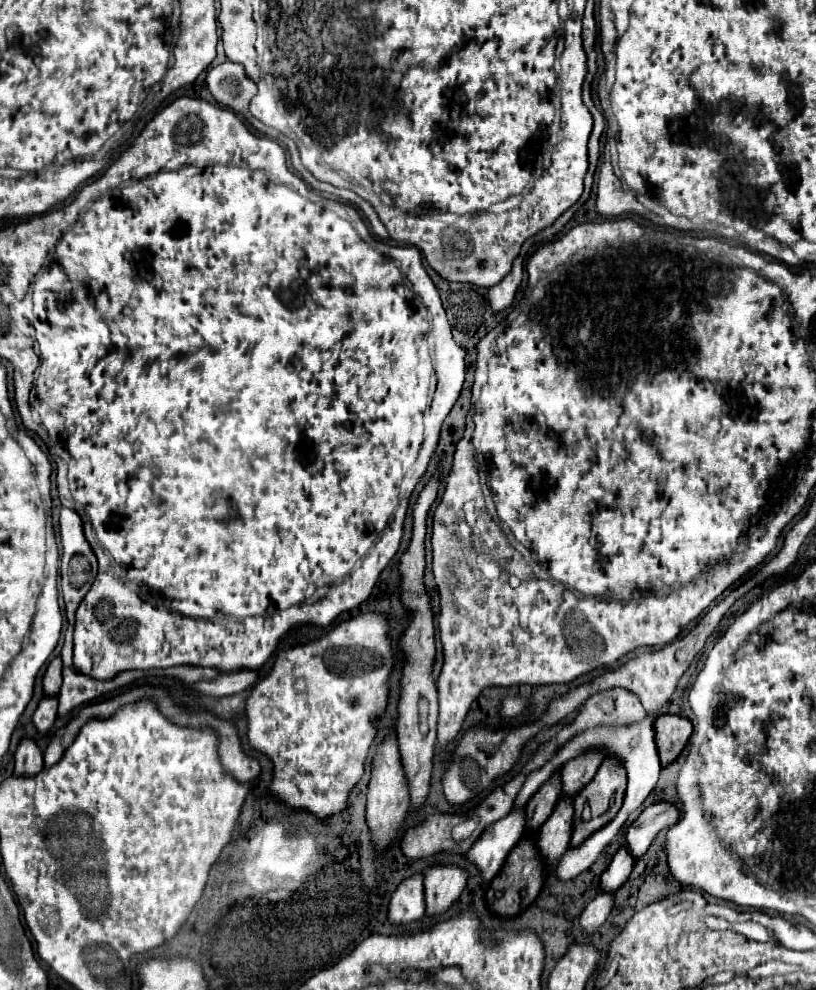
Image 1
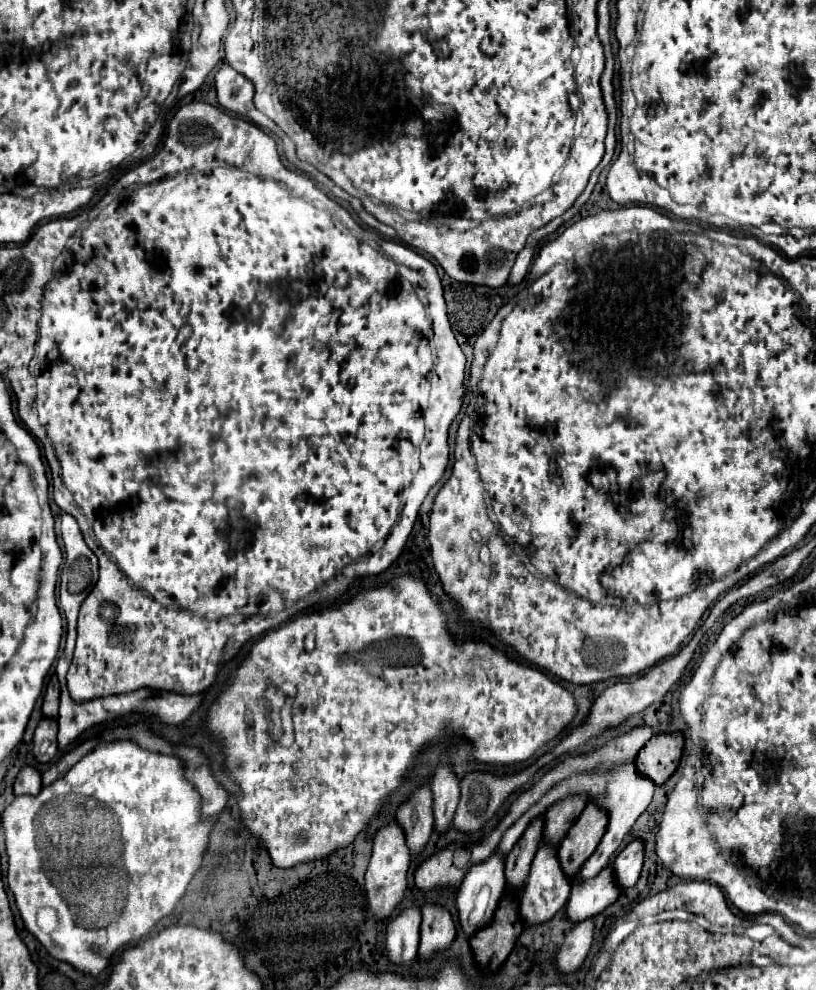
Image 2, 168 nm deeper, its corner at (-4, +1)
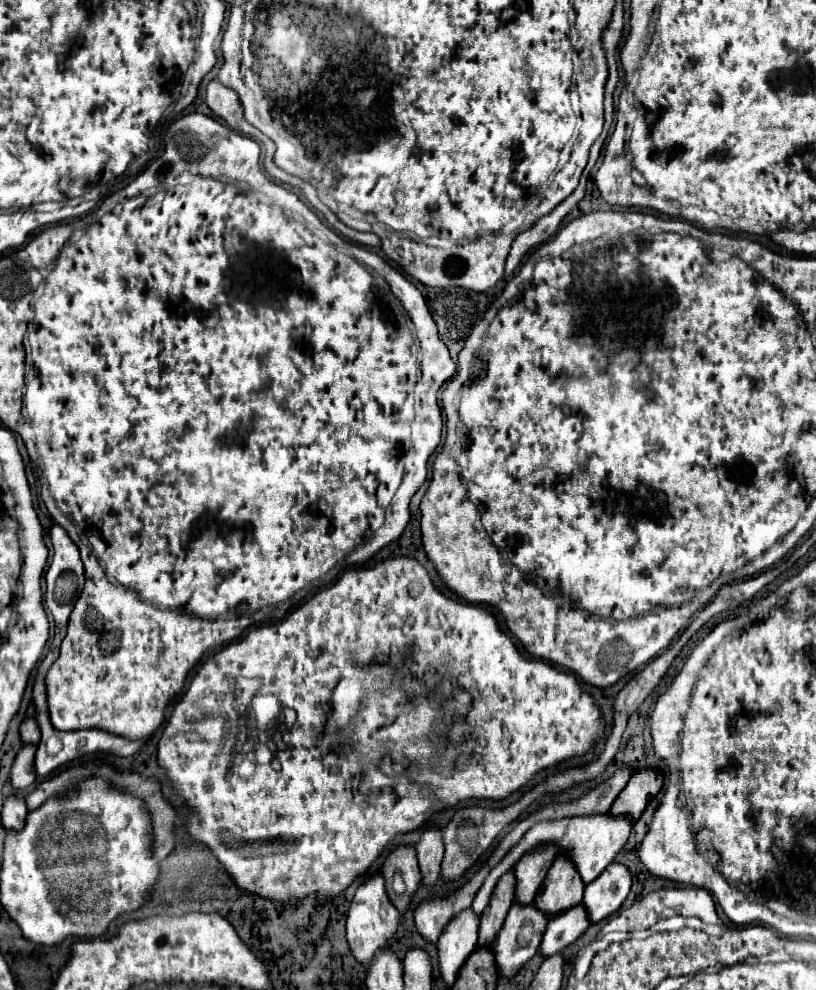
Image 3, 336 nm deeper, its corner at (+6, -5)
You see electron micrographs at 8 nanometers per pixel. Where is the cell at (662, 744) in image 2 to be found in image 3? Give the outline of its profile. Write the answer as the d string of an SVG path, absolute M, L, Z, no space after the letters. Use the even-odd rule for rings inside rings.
M637 769L621 795L615 799L611 807L611 815L631 815L637 821L647 807L647 803L659 793L663 787L663 773L659 769Z

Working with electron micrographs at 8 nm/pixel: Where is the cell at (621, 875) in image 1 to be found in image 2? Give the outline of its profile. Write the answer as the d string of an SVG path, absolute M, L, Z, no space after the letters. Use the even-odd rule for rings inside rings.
M607 867L603 873L599 873L599 877L571 887L571 895L565 907L567 919L575 925L591 919L607 909L617 897L619 889L615 889L615 881L611 881L611 867Z

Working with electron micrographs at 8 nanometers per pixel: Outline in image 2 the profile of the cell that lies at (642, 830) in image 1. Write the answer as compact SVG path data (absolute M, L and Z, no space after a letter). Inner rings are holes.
M631 841L613 861L613 877L619 889L629 889L637 883L643 867L643 841Z

